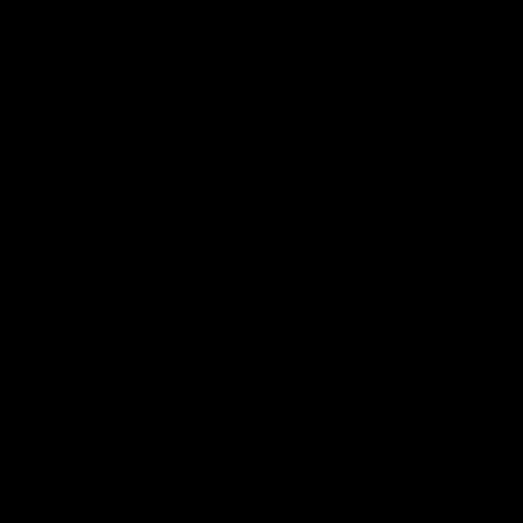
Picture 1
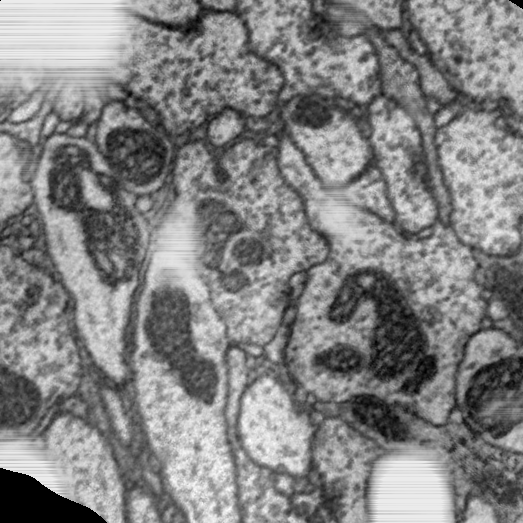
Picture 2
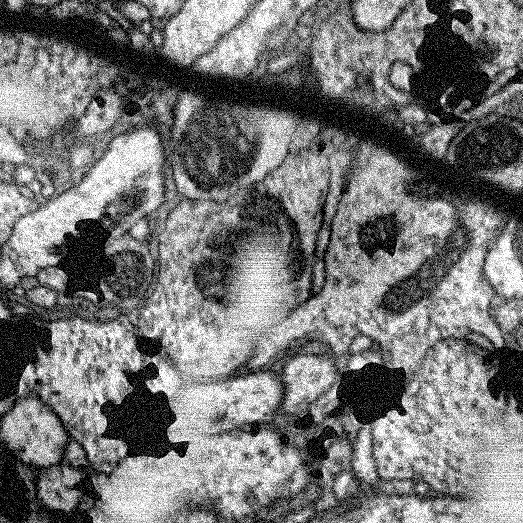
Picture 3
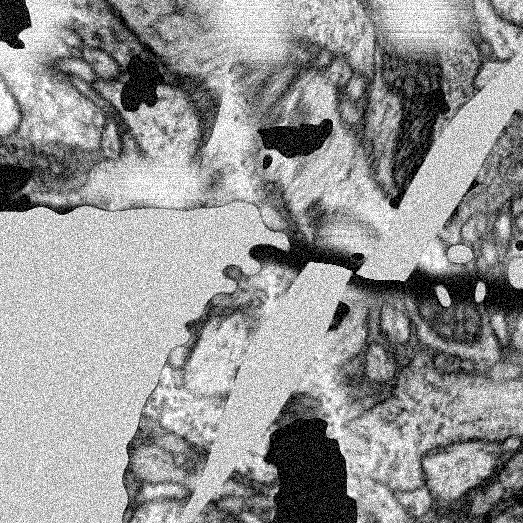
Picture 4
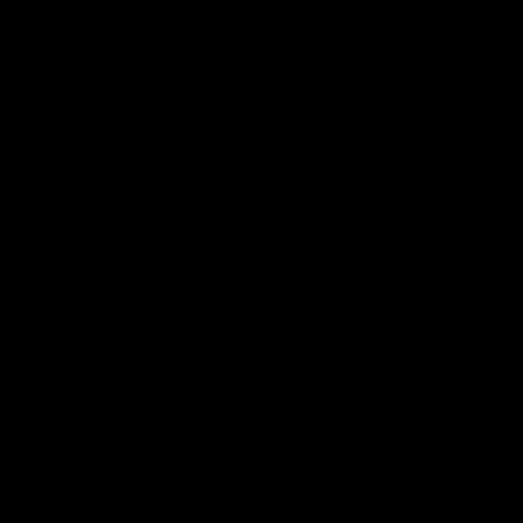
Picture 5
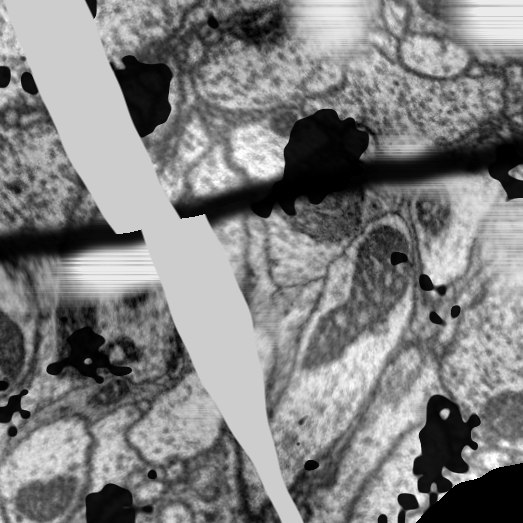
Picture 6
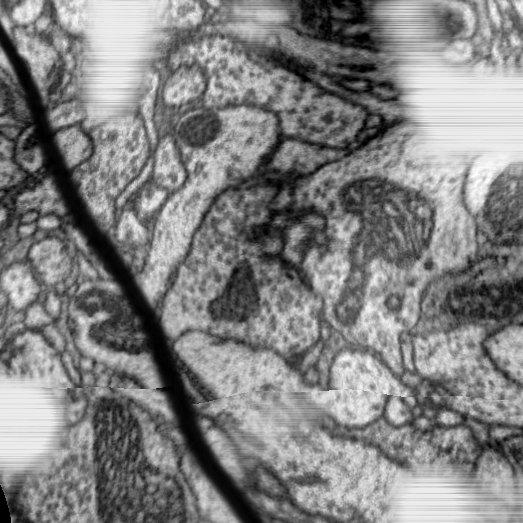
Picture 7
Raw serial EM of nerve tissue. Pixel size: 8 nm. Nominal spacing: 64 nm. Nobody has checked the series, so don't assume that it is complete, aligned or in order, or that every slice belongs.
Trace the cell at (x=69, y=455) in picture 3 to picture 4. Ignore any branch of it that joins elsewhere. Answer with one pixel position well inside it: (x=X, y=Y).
(x=415, y=503)

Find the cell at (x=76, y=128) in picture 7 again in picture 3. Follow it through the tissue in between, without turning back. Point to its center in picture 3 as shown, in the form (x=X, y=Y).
(x=39, y=439)

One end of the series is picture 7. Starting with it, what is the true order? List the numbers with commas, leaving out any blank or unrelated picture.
7, 4, 2, 6, 3

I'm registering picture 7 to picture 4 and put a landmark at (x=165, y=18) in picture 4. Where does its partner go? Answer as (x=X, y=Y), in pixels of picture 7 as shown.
(x=376, y=484)

